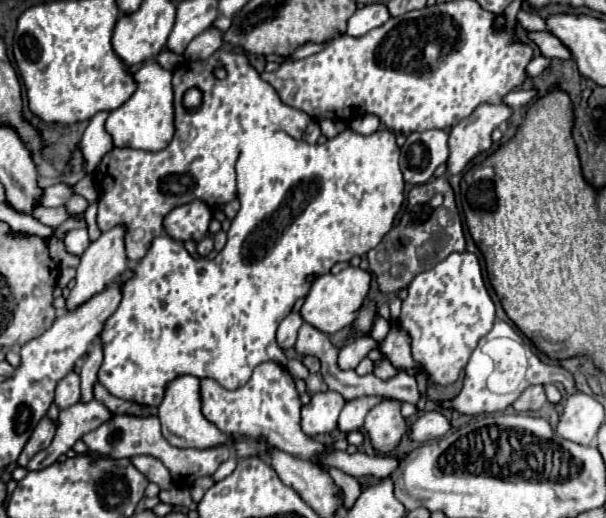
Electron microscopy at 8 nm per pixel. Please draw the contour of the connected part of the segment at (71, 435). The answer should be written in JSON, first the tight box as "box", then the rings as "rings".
{"box":[27,400,111,470],"rings":[[[99,400],[77,402],[77,404],[61,410],[59,412],[57,434],[55,434],[51,446],[45,448],[45,450],[41,450],[39,454],[35,454],[33,460],[27,464],[27,468],[29,470],[41,470],[41,468],[49,466],[61,454],[65,454],[69,448],[73,448],[73,444],[83,434],[99,428],[109,418],[111,418],[109,408],[103,402],[99,402]]]}

